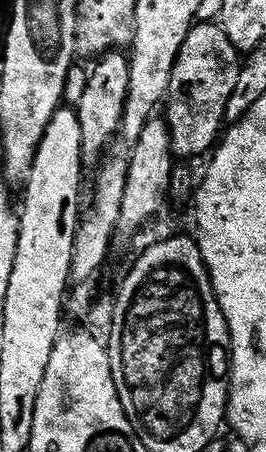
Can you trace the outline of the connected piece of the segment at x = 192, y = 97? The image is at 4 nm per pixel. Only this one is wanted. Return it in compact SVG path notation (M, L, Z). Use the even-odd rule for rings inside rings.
M200 22L190 30L186 42L182 42L167 95L173 104L167 105L166 123L172 135L172 150L177 157L200 156L215 149L226 124L227 103L234 94L241 65L241 53L237 52L234 42L230 42L219 23Z

